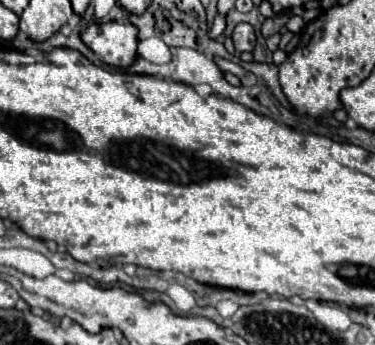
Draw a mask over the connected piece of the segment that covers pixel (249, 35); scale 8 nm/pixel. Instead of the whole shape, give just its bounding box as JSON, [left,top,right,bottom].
[233,24,255,52]

